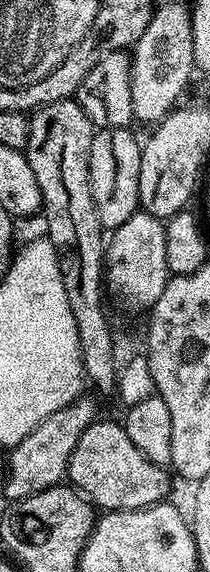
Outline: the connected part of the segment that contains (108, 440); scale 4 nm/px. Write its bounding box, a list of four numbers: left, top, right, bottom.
[66,419,167,512]

